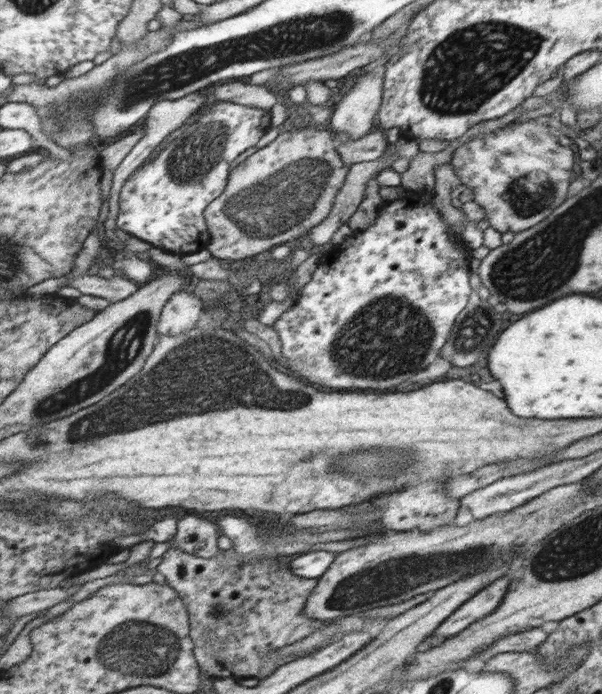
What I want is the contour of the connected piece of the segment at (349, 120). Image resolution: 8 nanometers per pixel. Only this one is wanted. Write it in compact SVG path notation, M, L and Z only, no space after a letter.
M377 74L355 76L353 86L331 108L328 118L331 130L345 132L348 140L357 140L369 133L383 89L382 78Z

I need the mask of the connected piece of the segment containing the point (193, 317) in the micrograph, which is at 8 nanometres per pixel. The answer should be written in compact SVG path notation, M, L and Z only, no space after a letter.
M180 291L169 299L158 323L158 333L177 336L193 330L203 314L203 300Z

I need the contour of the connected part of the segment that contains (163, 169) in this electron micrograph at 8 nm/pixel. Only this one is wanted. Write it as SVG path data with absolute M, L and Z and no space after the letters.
M213 101L213 110L199 122L190 124L186 131L170 142L151 162L138 168L125 183L119 195L119 212L116 219L117 229L135 236L157 248L177 255L208 250L212 236L205 215L208 206L228 187L231 164L253 146L269 126L269 114L233 102Z

